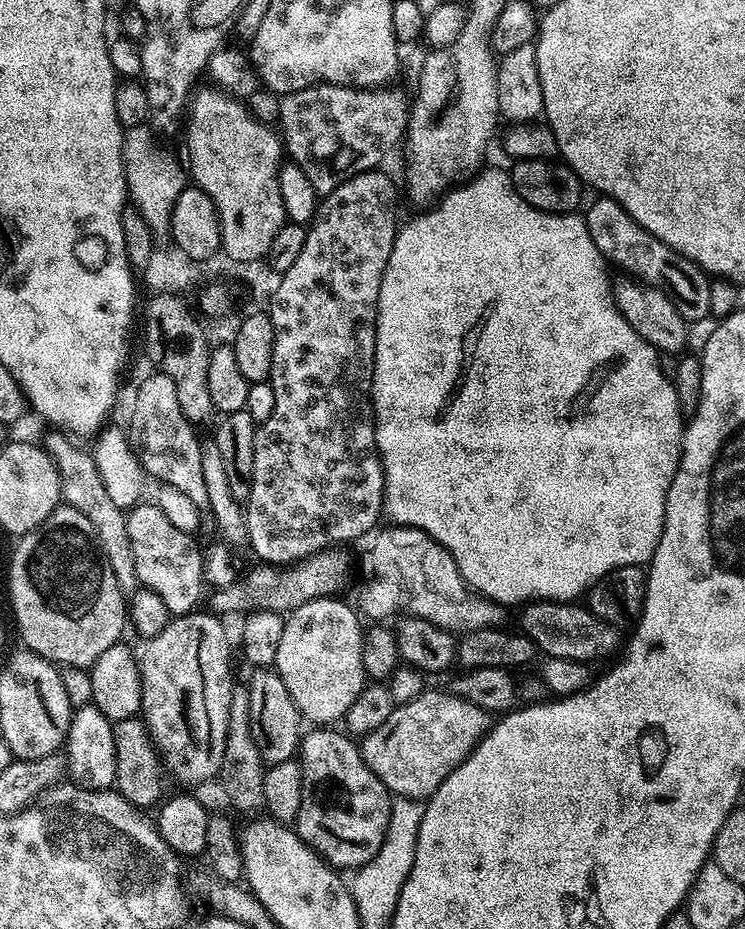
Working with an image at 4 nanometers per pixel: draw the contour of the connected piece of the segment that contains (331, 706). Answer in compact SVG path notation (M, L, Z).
M320 597L287 613L282 642L278 642L278 654L274 670L286 682L290 698L305 721L313 720L316 726L328 726L336 720L343 721L346 710L366 687L362 666L362 642L364 628L357 609L343 604L342 599Z

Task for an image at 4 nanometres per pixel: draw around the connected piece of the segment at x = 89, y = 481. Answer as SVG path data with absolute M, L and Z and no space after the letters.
M50 430L42 446L48 456L56 464L59 470L60 493L63 501L69 506L86 514L90 518L91 524L95 527L97 541L101 547L101 552L110 562L114 576L118 579L120 589L126 594L131 594L139 588L140 583L137 578L137 571L134 570L134 554L130 547L130 538L126 529L127 515L120 509L104 486L104 482L99 474L92 454L86 449L74 444L67 433L60 430Z

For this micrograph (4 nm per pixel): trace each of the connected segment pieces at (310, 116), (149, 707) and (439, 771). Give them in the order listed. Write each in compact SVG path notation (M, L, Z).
M321 83L297 92L289 92L280 102L278 132L291 163L302 166L306 178L314 185L317 197L329 196L336 187L347 180L356 180L364 172L371 172L384 160L384 155L405 139L408 131L410 96L400 88L350 88L339 84Z
M193 610L186 616L177 616L169 619L166 630L162 630L162 634L158 634L153 640L147 641L143 645L144 656L139 657L140 661L140 685L142 686L142 719L144 725L148 727L148 737L152 740L153 747L156 748L158 756L162 761L162 768L165 773L168 772L180 784L185 784L185 789L196 790L199 784L204 784L207 780L215 781L217 779L220 767L222 766L222 758L226 750L226 734L228 733L228 707L232 701L232 693L234 685L232 685L232 668L228 665L228 636L224 633L224 628L220 625L222 622L219 615L213 614L211 611Z
M424 690L408 704L396 707L378 730L363 737L362 755L389 793L423 801L470 755L489 727L489 713L455 692Z

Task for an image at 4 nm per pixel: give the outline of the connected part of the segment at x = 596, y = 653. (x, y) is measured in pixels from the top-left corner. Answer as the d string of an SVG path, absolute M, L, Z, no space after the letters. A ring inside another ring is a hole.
M538 600L523 605L519 631L535 642L537 649L545 657L570 658L581 662L593 662L608 656L616 647L621 647L621 629L598 618L580 602L558 600Z

